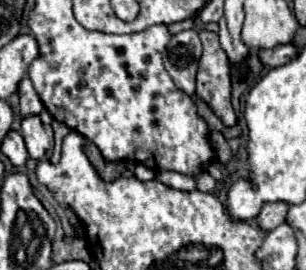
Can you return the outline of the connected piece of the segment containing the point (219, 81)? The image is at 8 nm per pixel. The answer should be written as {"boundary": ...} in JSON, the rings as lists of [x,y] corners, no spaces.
{"boundary":[[[202,30],[200,40],[204,54],[198,64],[196,92],[204,102],[210,104],[210,108],[222,118],[226,126],[232,126],[236,122],[236,114],[230,104],[230,60],[214,32]]]}

